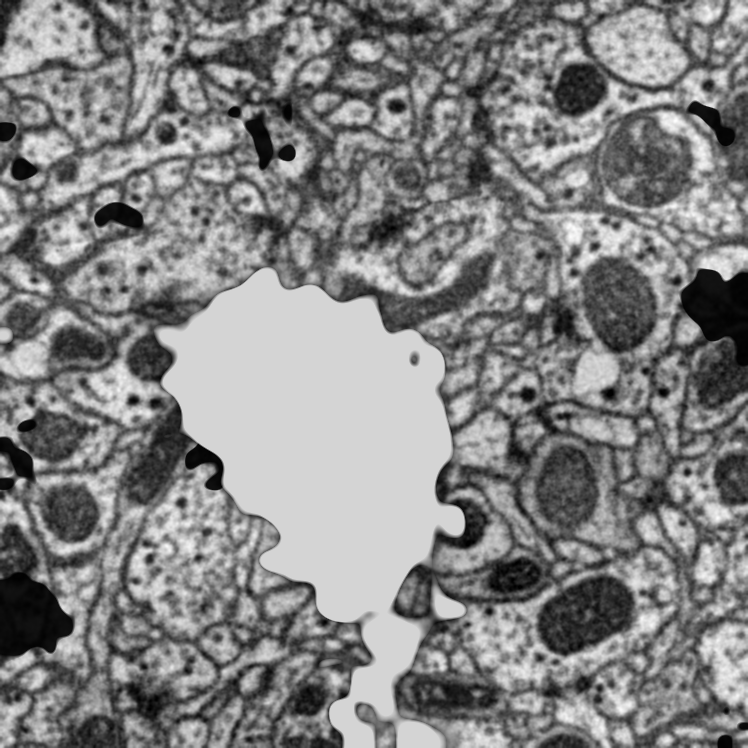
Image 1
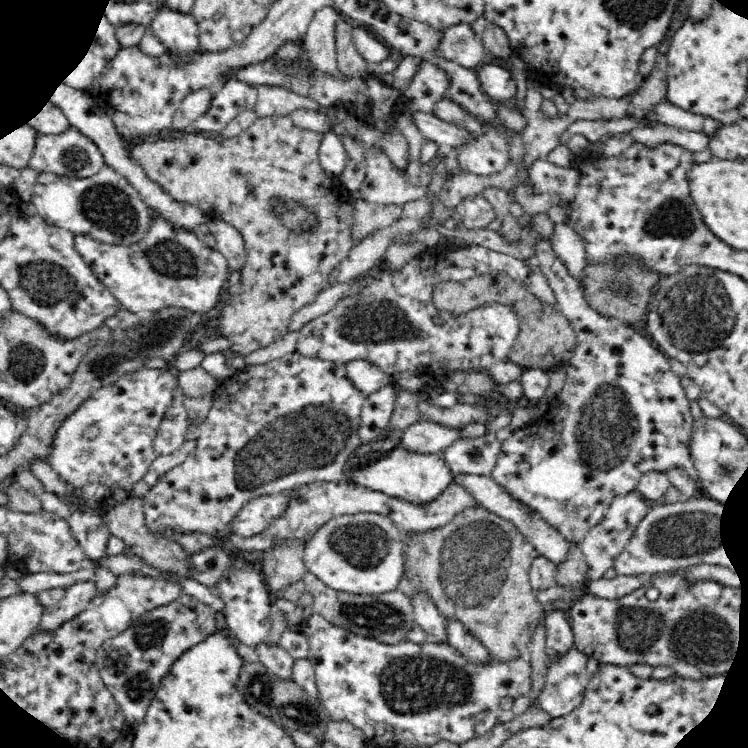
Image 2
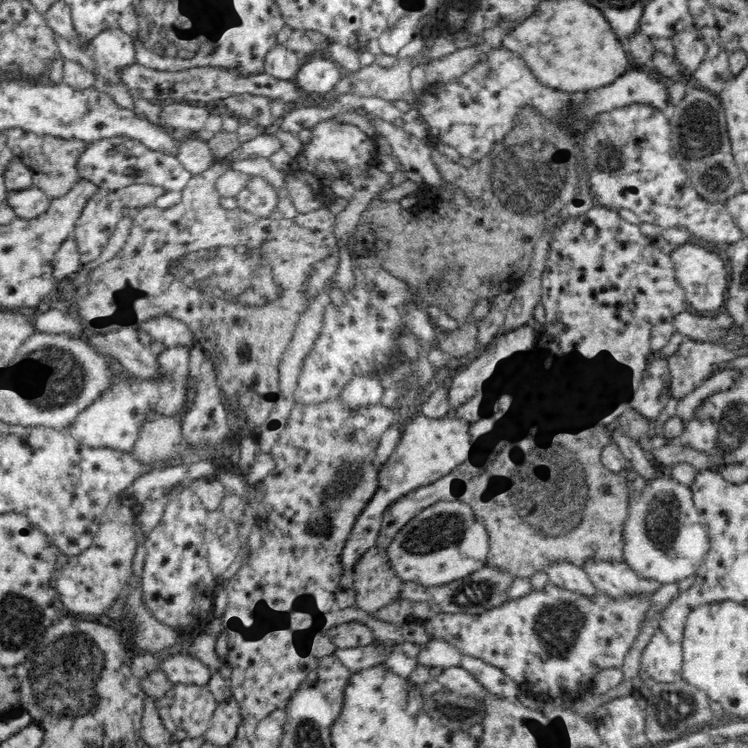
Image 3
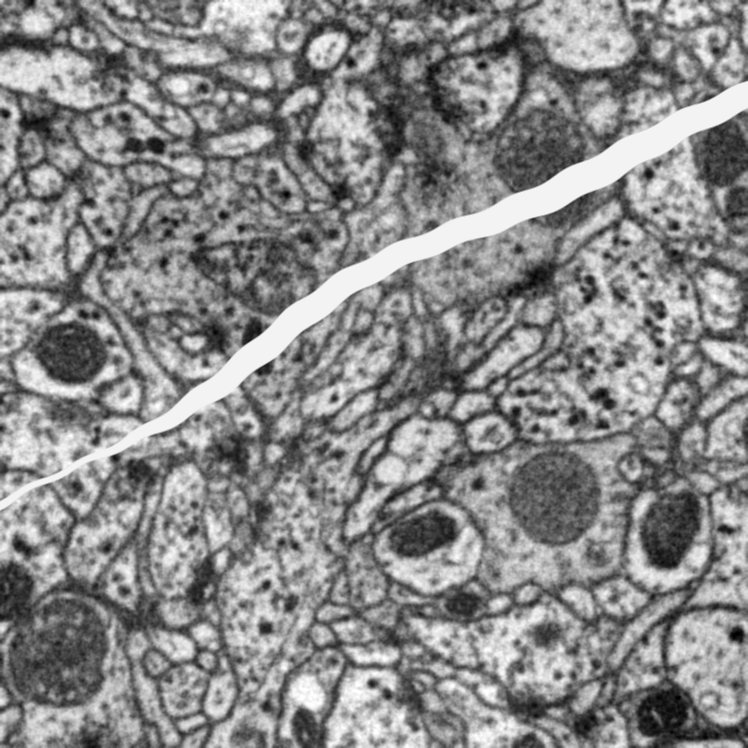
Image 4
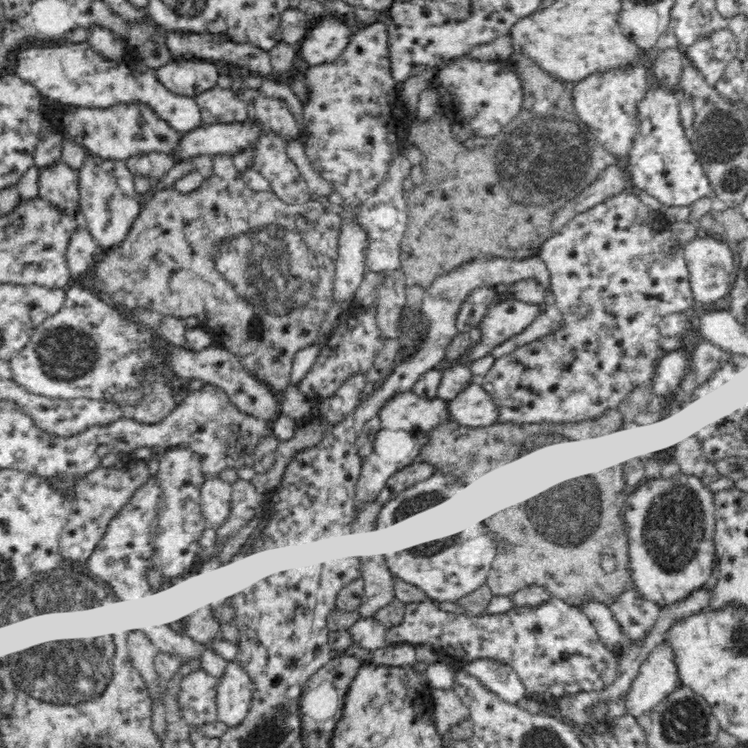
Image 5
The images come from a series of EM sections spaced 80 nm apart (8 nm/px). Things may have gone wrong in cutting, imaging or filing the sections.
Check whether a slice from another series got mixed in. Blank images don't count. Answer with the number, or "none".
none

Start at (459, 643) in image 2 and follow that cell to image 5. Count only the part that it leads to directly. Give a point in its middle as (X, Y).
(634, 615)

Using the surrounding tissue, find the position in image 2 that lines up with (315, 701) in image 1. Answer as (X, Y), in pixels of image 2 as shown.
(152, 636)

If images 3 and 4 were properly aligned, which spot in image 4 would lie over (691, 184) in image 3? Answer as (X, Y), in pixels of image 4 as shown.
(712, 201)

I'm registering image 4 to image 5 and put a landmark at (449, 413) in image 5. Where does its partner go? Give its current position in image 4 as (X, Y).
(453, 437)

